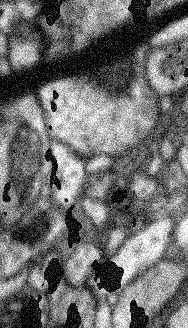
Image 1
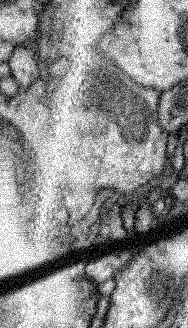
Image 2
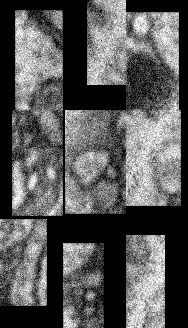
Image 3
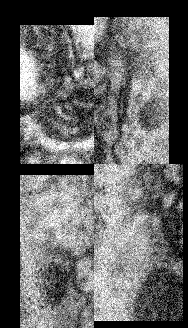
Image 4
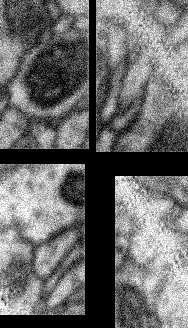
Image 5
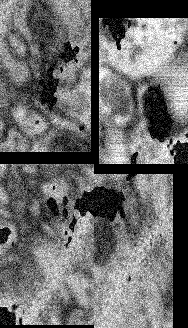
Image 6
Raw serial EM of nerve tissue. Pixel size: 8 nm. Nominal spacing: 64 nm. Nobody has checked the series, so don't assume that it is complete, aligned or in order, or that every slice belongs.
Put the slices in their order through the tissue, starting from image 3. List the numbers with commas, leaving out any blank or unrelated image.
3, 6, 1, 2, 4, 5

